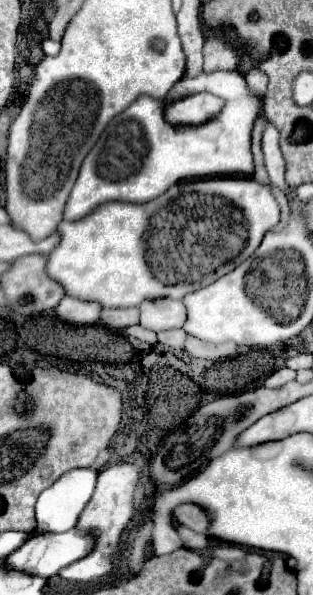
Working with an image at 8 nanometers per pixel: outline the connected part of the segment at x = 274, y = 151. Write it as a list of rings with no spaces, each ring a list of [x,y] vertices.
[[[261,110],[259,112],[259,118],[265,120],[265,130],[263,130],[263,156],[265,156],[265,168],[267,168],[267,174],[271,178],[271,182],[277,186],[277,188],[285,188],[285,176],[283,176],[283,170],[285,170],[285,160],[283,160],[283,154],[281,154],[281,148],[279,148],[279,130],[267,120],[265,112]]]

